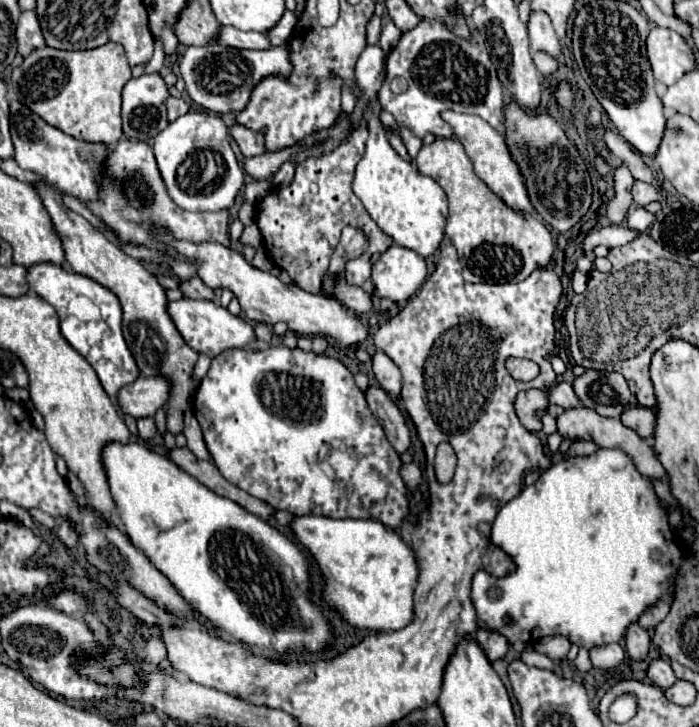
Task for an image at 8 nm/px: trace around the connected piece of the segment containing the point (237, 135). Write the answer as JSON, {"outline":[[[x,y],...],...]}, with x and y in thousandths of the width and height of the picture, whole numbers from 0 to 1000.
{"outline":[[[342,171],[330,173],[328,179],[330,179],[330,187],[336,190],[342,206],[348,209],[348,215],[356,217],[356,215],[379,212],[379,193],[371,182],[362,182],[362,179],[356,179],[351,173],[342,173]]]}

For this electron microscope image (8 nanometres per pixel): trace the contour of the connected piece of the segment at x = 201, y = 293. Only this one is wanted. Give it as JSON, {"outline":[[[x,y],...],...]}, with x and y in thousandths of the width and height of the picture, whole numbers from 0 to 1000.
{"outline":[[[276,382],[270,388],[259,388],[259,402],[268,410],[276,410],[276,413],[305,413],[308,410],[308,402],[299,393],[293,393],[288,382]]]}

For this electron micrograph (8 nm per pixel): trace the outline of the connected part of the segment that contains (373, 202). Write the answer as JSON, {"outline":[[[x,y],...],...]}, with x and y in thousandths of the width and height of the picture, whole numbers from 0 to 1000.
{"outline":[[[542,138],[526,140],[519,165],[528,176],[525,209],[511,226],[505,264],[519,278],[528,297],[539,305],[539,311],[562,327],[568,338],[597,347],[602,355],[614,355],[625,347],[637,327],[637,305],[639,305],[639,270],[634,259],[614,242],[602,242],[588,223],[577,220],[557,198],[542,155],[546,147]]]}

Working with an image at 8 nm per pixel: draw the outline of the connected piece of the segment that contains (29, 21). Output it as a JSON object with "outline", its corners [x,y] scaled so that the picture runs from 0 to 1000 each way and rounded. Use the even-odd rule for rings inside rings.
{"outline":[[[30,17],[24,39],[21,39],[21,52],[27,61],[27,74],[33,80],[53,66],[64,66],[64,55],[62,55],[50,17]]]}

